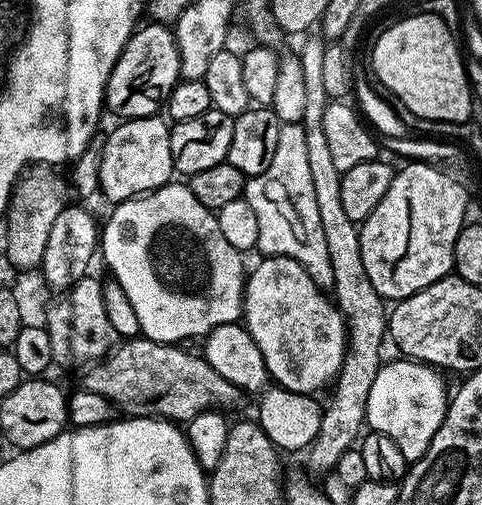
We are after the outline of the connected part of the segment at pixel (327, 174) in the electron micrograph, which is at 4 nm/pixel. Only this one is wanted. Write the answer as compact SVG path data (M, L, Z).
M319 34L308 35L304 40L307 41L304 42L303 49L298 49L297 55L305 81L305 114L302 122L305 130L305 150L309 154L309 175L313 177L317 215L321 218L321 230L325 230L325 246L329 246L329 262L333 266L333 303L342 314L343 321L347 323L347 353L339 375L335 377L330 389L331 397L322 405L320 432L305 452L308 466L313 471L322 473L324 470L333 470L337 466L337 458L349 451L364 431L369 389L373 386L373 378L377 378L381 363L379 347L382 346L383 340L385 344L385 337L389 332L389 308L383 297L377 294L377 290L373 290L369 274L365 274L365 262L361 262L360 225L354 224L349 214L345 214L345 206L341 203L343 173L337 170L325 139L323 119L329 97L325 94L321 65L325 59L327 44Z

